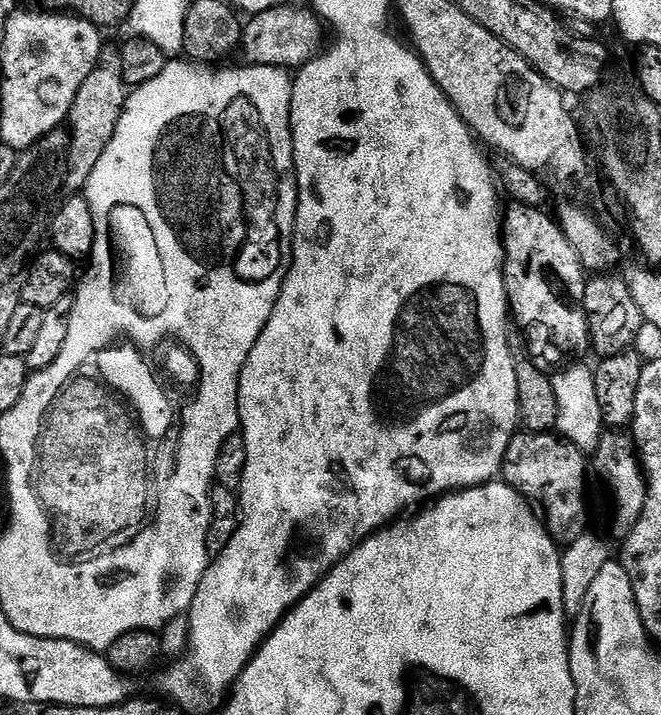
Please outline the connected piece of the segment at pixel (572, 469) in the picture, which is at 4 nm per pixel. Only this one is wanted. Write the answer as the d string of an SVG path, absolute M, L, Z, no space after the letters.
M527 430L517 431L504 455L503 483L524 495L524 499L532 505L536 515L543 520L548 533L560 546L573 544L579 536L583 536L589 531L588 472L590 476L590 464L589 461L587 464L584 460L587 460L585 453L575 448L563 436L552 432L529 432Z

